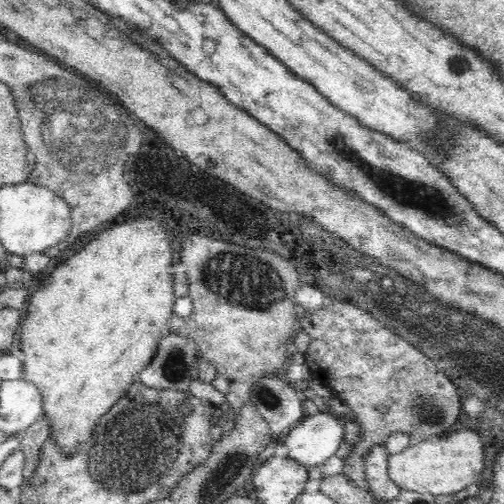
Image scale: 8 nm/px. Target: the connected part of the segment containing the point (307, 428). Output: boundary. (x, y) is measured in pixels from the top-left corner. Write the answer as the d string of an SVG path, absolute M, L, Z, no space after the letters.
M319 412L314 416L307 414L302 422L287 432L281 443L288 448L289 458L307 467L324 464L328 458L336 454L340 442L344 439L345 430L337 417L326 412Z

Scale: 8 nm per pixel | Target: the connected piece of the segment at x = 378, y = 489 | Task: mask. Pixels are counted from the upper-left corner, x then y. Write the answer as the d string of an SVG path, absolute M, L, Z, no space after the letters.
M376 444L364 456L366 480L370 490L382 499L394 501L400 494L401 488L394 483L388 474L388 456L390 453L384 444Z

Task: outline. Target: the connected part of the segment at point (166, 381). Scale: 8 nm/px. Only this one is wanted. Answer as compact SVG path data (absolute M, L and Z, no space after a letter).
M166 331L152 362L138 372L137 380L156 389L188 391L192 379L198 379L198 348L185 333Z

